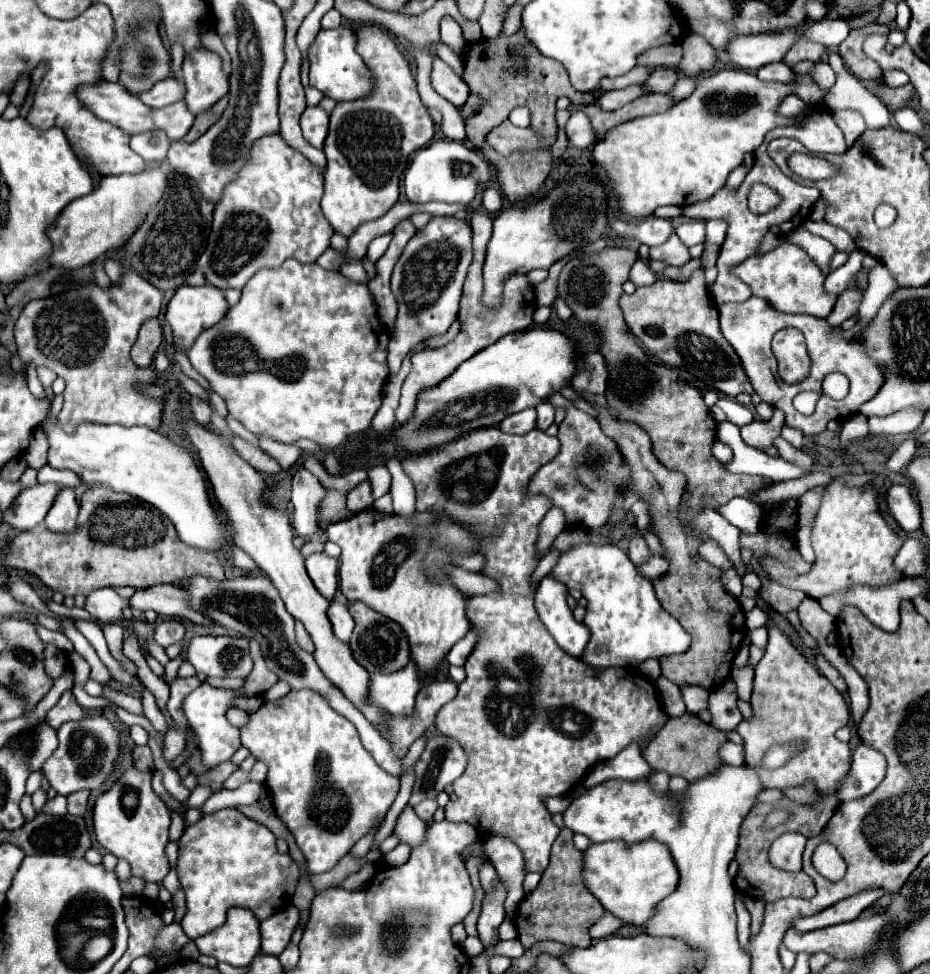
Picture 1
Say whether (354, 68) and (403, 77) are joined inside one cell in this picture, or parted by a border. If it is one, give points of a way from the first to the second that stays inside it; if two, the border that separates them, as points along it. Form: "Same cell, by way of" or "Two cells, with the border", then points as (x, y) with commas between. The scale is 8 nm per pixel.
Two cells, with the border (336, 103), (367, 97), (372, 90), (371, 73), (367, 66), (365, 66), (361, 56), (357, 54), (353, 28)

